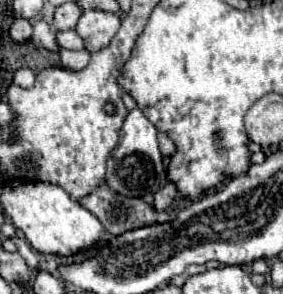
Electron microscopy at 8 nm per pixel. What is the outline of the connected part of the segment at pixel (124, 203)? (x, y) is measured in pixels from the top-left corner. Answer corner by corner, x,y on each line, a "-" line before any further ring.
107,183
99,185
87,197
81,197
79,203
85,209
89,209
101,221
101,225
113,235
121,235
141,225
165,223
171,219
165,211
163,213
155,211
153,205
145,203
139,197
133,199
133,197
117,195

